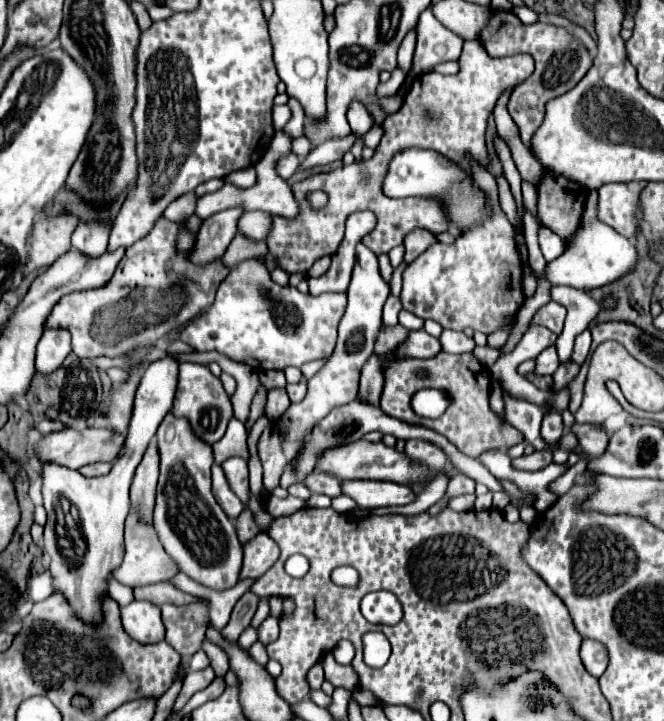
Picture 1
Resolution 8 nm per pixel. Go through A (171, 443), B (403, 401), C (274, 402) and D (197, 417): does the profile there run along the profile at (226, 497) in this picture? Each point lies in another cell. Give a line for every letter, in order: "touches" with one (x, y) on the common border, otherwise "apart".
A: touches (215, 498)
B: apart
C: apart
D: apart

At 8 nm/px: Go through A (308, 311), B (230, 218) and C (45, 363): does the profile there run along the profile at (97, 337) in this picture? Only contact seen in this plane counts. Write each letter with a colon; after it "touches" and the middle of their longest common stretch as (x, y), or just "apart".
A: touches (212, 301)
B: touches (201, 266)
C: touches (63, 329)

